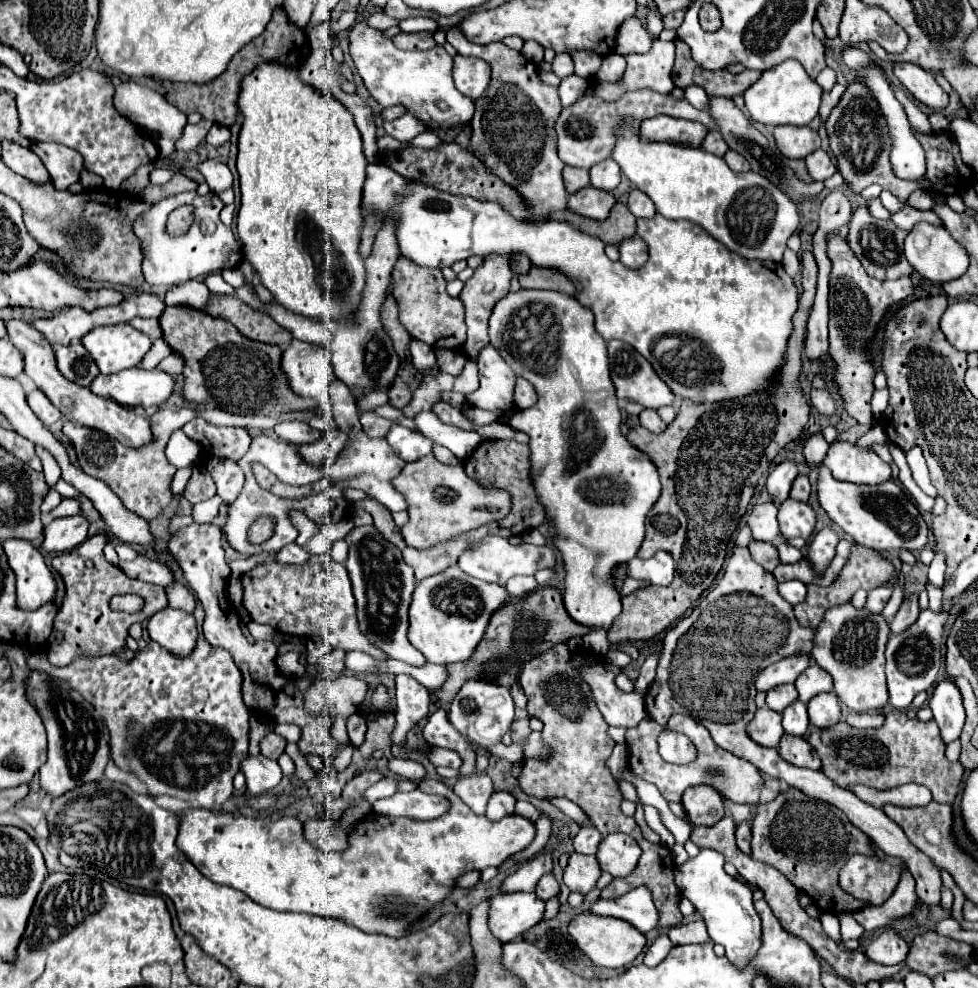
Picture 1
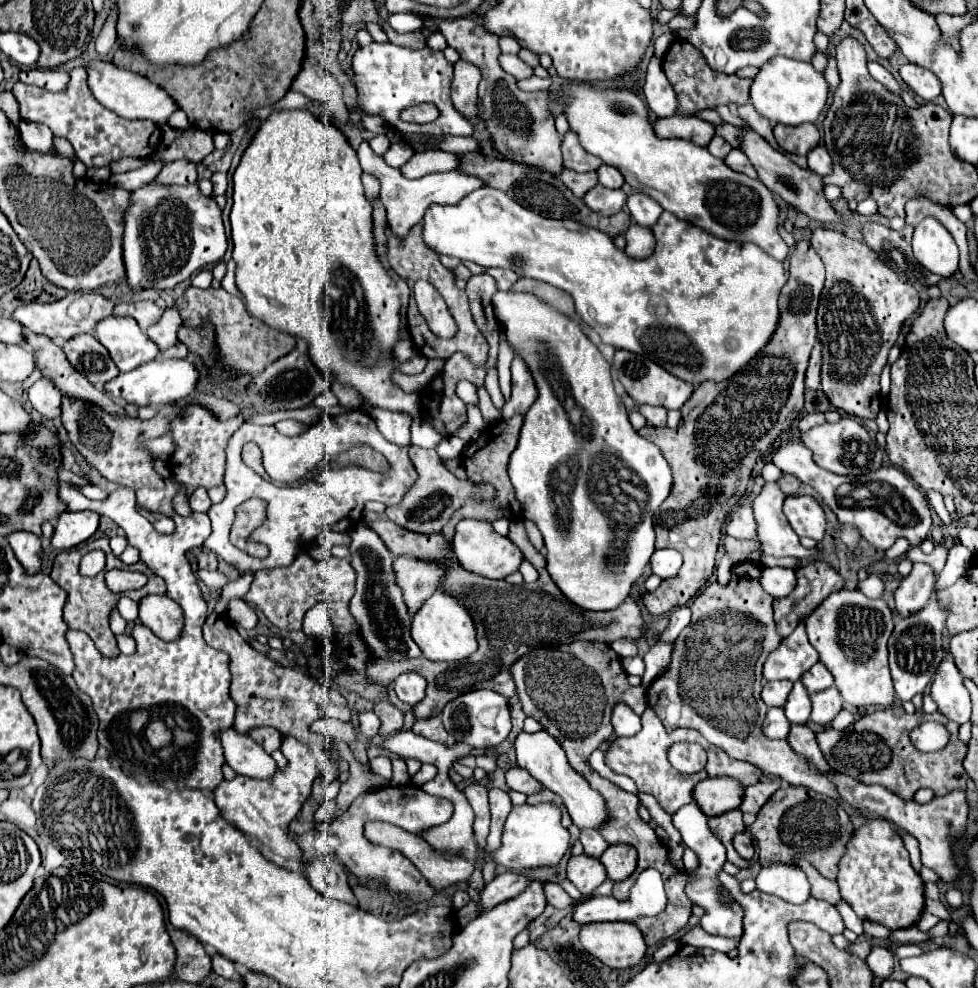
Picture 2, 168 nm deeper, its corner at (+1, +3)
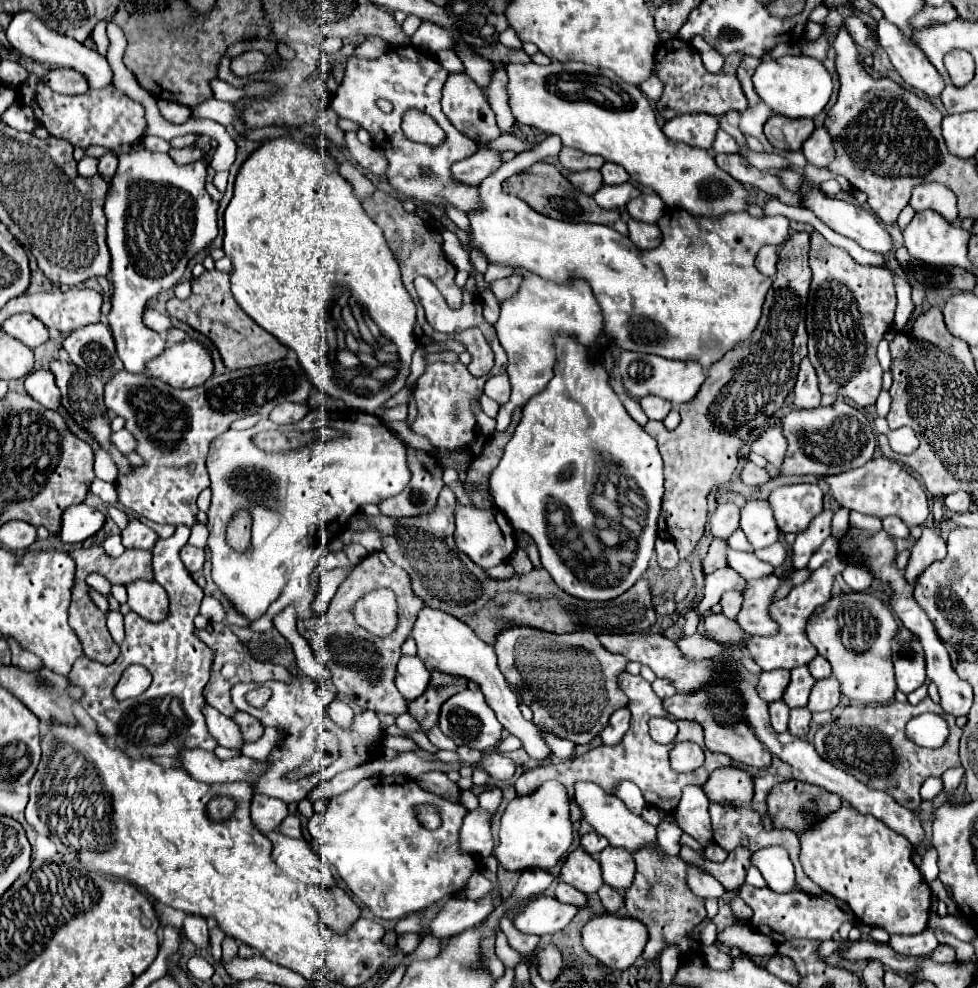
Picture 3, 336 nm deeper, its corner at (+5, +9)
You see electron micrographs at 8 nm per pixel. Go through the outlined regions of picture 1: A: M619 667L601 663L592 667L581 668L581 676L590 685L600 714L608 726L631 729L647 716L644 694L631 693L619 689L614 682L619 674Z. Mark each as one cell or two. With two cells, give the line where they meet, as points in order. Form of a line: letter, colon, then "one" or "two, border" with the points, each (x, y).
A: one

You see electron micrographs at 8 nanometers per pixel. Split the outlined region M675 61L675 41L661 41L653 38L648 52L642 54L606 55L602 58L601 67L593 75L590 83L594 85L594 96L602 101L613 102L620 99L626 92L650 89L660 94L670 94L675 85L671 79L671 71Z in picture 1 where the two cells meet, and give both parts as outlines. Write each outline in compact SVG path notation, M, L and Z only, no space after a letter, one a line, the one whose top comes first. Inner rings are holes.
M653 38L648 52L625 56L625 71L621 80L615 83L601 83L594 85L594 96L602 101L613 102L620 99L626 92L650 89L660 94L670 94L675 85L671 79L671 71L675 61L675 41L661 41Z
M614 54L606 55L606 58L602 58L601 67L598 68L598 72L593 75L590 83L592 85L603 83L615 83L619 82L622 78L622 74L625 71L625 56Z

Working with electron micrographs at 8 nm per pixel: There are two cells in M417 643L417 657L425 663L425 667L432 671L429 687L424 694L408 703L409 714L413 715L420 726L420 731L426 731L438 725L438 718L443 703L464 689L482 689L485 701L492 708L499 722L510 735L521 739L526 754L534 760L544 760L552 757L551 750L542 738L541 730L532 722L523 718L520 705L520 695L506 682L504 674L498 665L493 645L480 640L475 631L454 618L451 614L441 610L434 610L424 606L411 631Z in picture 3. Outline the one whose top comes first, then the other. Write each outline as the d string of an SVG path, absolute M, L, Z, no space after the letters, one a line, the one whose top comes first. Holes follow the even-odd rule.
M424 606L419 611L410 637L417 643L417 657L425 663L425 667L429 671L464 678L476 682L480 686L485 701L497 715L499 722L510 735L521 739L523 749L526 750L529 757L534 758L534 760L544 760L547 757L552 757L551 750L545 743L545 739L542 738L541 730L533 721L528 722L521 715L522 712L519 710L520 695L510 687L504 674L501 673L492 644L480 640L470 626L454 618L451 614L428 608L428 606Z
M432 671L429 687L425 689L424 694L408 703L409 714L417 720L420 731L426 733L438 725L438 714L443 703L464 689L480 689L480 686L464 678Z

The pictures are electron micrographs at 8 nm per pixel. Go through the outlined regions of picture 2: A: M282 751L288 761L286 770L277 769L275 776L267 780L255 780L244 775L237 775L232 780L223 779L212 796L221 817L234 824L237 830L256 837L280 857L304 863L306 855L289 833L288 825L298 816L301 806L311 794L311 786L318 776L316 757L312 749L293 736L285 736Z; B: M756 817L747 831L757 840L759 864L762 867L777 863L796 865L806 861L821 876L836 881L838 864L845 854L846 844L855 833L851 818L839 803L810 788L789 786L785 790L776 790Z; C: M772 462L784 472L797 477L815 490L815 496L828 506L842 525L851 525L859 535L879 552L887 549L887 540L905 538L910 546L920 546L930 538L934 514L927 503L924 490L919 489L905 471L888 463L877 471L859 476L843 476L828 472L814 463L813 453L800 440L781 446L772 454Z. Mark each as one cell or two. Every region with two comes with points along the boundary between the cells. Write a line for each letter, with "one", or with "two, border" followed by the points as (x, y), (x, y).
A: one
B: one
C: one

